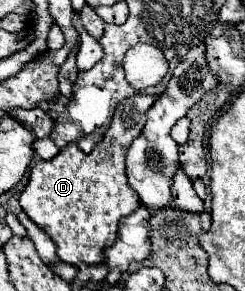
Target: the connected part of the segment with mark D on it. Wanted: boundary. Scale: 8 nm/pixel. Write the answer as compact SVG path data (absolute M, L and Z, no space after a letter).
M135 94L133 98L119 102L111 126L91 154L81 152L79 146L71 142L61 148L55 158L41 160L31 168L29 184L19 200L23 212L55 242L59 260L67 264L101 264L105 246L111 246L117 240L119 220L139 208L137 192L127 182L125 154L127 146L141 134L147 122L145 112L155 98L157 96Z

